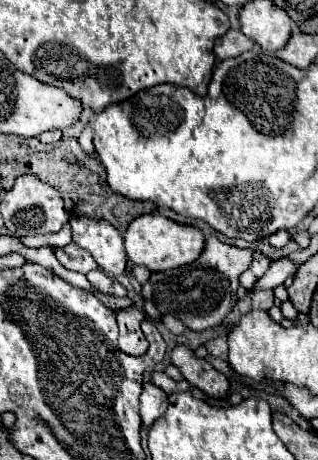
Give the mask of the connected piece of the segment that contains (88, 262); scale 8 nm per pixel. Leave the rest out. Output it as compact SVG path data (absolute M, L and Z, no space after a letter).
M70 243L68 247L58 249L56 253L58 253L58 261L60 261L66 269L70 269L70 271L88 273L88 271L92 271L92 269L98 267L96 261L94 261L94 257L92 257L86 249L78 247L76 243Z

